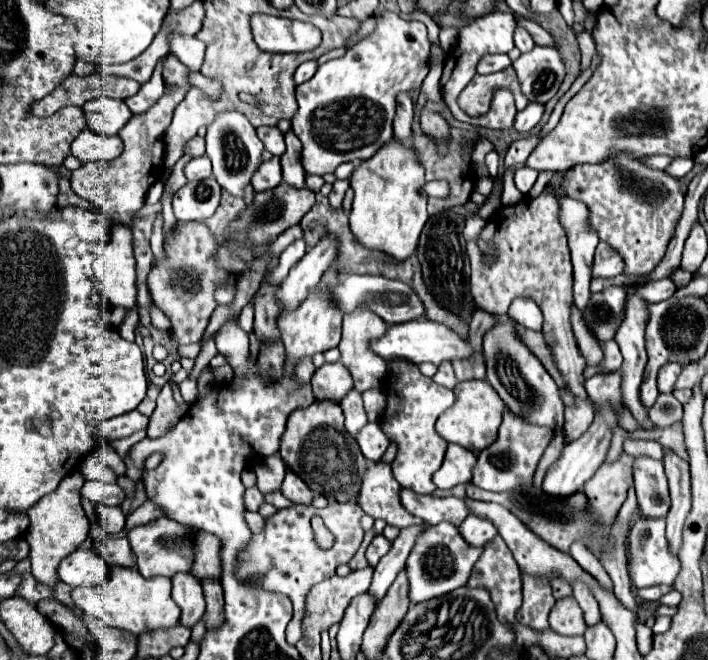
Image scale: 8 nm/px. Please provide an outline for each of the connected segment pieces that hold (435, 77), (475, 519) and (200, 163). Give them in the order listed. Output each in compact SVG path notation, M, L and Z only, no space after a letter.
M433 64L427 78L423 80L421 90L427 92L429 100L441 100L441 92L439 92L439 78L441 78L441 64Z
M469 514L463 520L463 524L459 526L459 532L471 546L485 546L489 540L497 536L497 528L493 526L493 522L475 514Z
M207 156L201 158L193 158L187 166L185 166L185 176L189 182L199 182L211 176L211 160Z

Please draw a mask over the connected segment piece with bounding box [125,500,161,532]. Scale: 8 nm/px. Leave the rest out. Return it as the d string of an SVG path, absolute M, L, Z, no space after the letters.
M147 500L147 502L145 502L143 506L139 506L133 514L129 514L127 524L125 524L125 532L129 532L129 530L135 528L135 526L143 526L143 524L147 524L147 522L159 518L159 516L161 516L161 514L159 514L159 508L155 508L155 504L151 504L151 502Z

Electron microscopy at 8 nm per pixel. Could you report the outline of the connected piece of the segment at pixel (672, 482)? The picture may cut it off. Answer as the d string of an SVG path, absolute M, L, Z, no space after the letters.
M667 452L663 464L665 464L665 474L669 478L669 490L671 490L671 510L667 514L667 540L671 552L679 554L683 520L691 510L689 464L683 458L679 458L675 452Z

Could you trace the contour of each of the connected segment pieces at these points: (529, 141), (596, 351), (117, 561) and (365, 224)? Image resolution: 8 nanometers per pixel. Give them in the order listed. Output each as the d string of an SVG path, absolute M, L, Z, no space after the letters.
M537 134L513 140L507 154L505 154L505 170L509 170L515 164L523 164L527 160L527 156L531 154L531 150L537 146L537 142L539 142Z
M573 306L573 312L571 312L571 324L573 324L575 338L577 338L577 346L579 346L581 354L585 356L587 364L593 364L593 366L599 364L603 360L603 350L601 350L599 342L587 330L587 324L583 324L583 316L575 306Z
M109 538L103 546L97 548L97 552L109 566L123 566L123 568L135 566L135 556L127 538Z
M391 138L383 148L375 152L369 160L363 160L351 176L351 188L355 190L355 200L353 200L353 210L351 210L351 230L357 236L357 240L371 250L383 250L395 260L403 262L407 256L411 256L417 248L419 234L429 220L427 214L427 196L421 196L419 190L425 186L425 170L423 164L419 162L419 152L413 146L405 146L399 140Z

